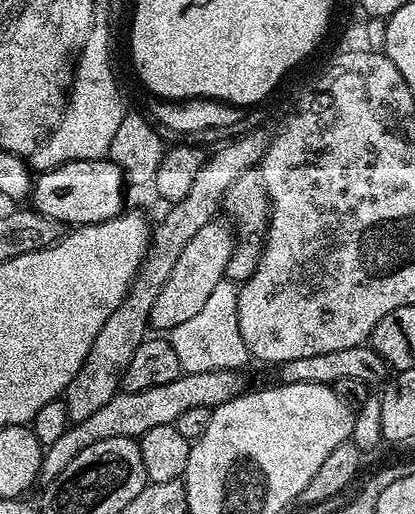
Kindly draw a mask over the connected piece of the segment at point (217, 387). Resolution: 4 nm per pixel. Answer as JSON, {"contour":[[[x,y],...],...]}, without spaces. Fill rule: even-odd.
{"contour":[[[220,370],[219,372],[199,372],[198,374],[182,373],[180,378],[171,380],[171,384],[161,384],[159,388],[149,388],[143,392],[119,392],[111,400],[107,400],[107,404],[103,404],[103,408],[99,408],[99,412],[89,416],[87,420],[76,422],[70,425],[67,432],[63,432],[63,437],[55,440],[55,444],[44,447],[41,455],[41,472],[39,475],[42,483],[48,484],[55,480],[55,476],[59,476],[59,472],[63,472],[63,468],[67,468],[67,464],[71,464],[71,460],[75,456],[79,456],[79,452],[83,452],[83,448],[91,448],[91,444],[99,444],[99,440],[107,440],[108,438],[132,438],[140,439],[151,428],[159,428],[159,424],[174,424],[179,416],[183,416],[183,412],[187,412],[190,408],[199,408],[200,406],[221,406],[225,402],[230,402],[233,398],[238,398],[240,394],[246,393],[244,373],[235,370]]]}

